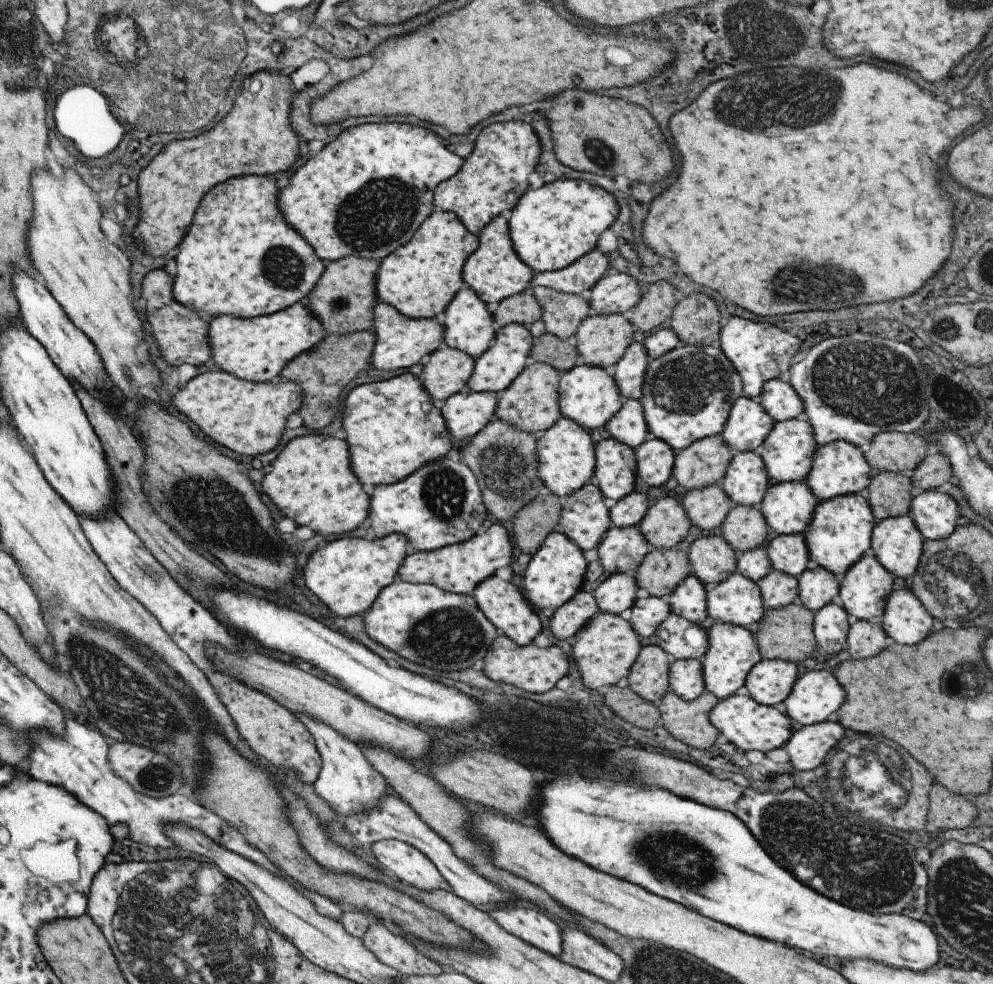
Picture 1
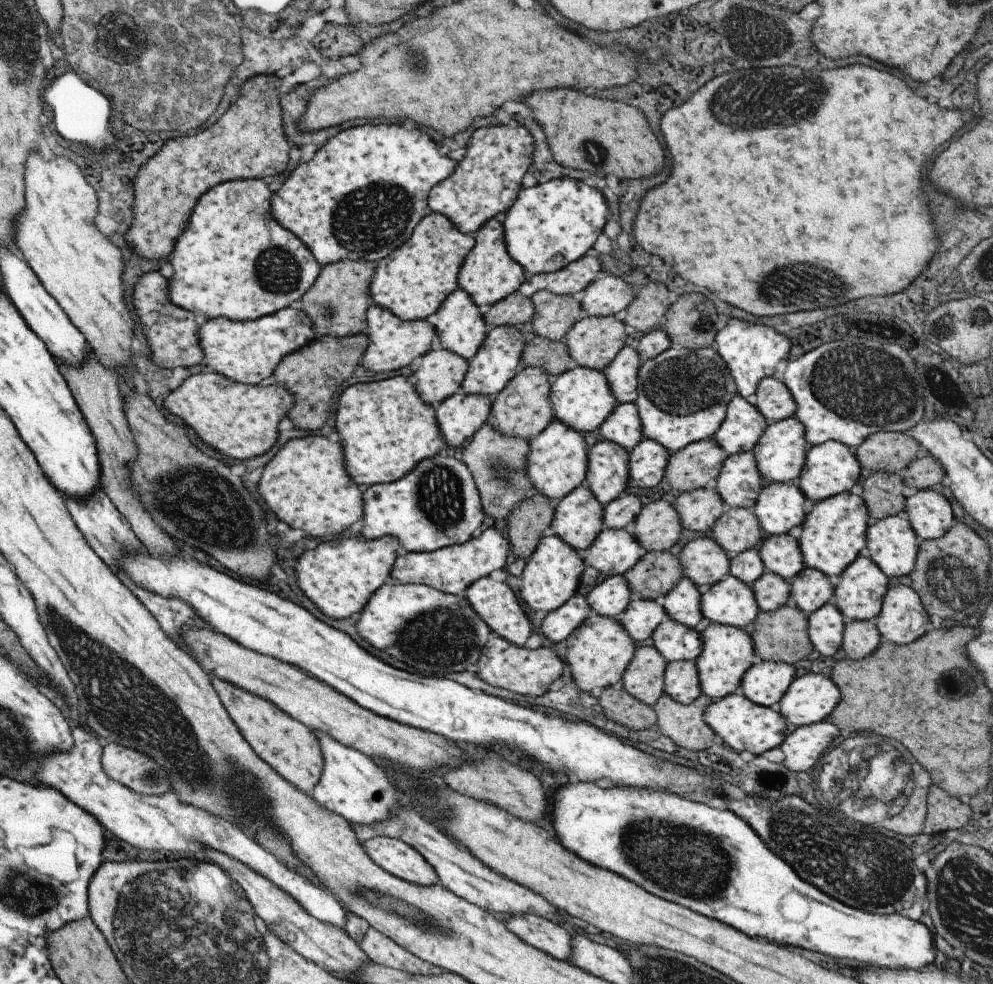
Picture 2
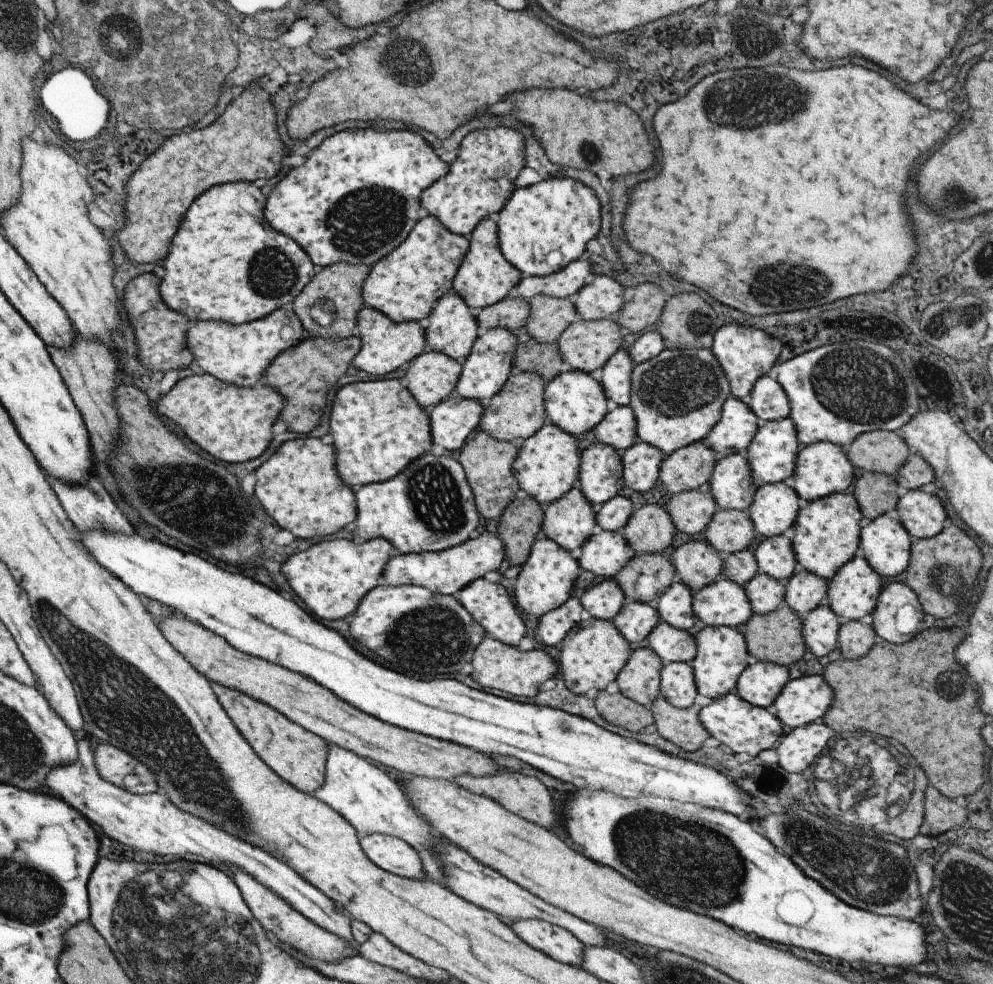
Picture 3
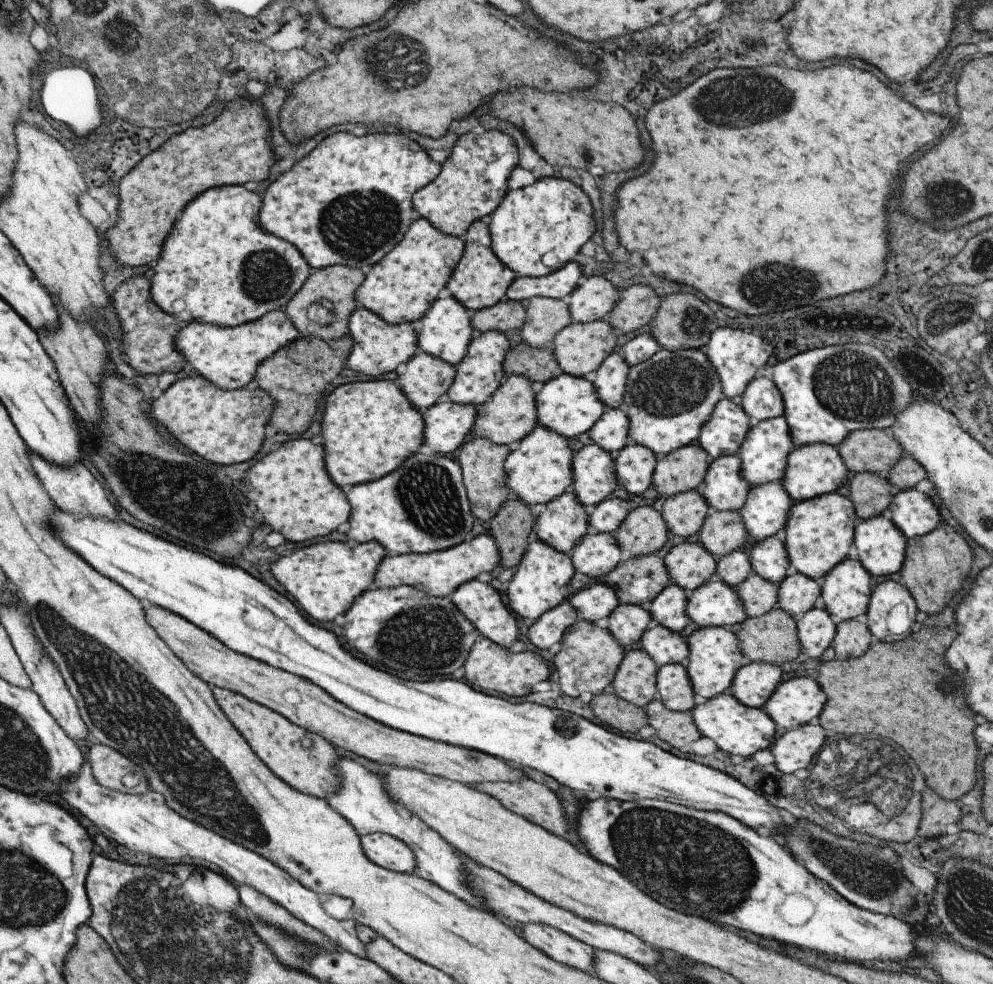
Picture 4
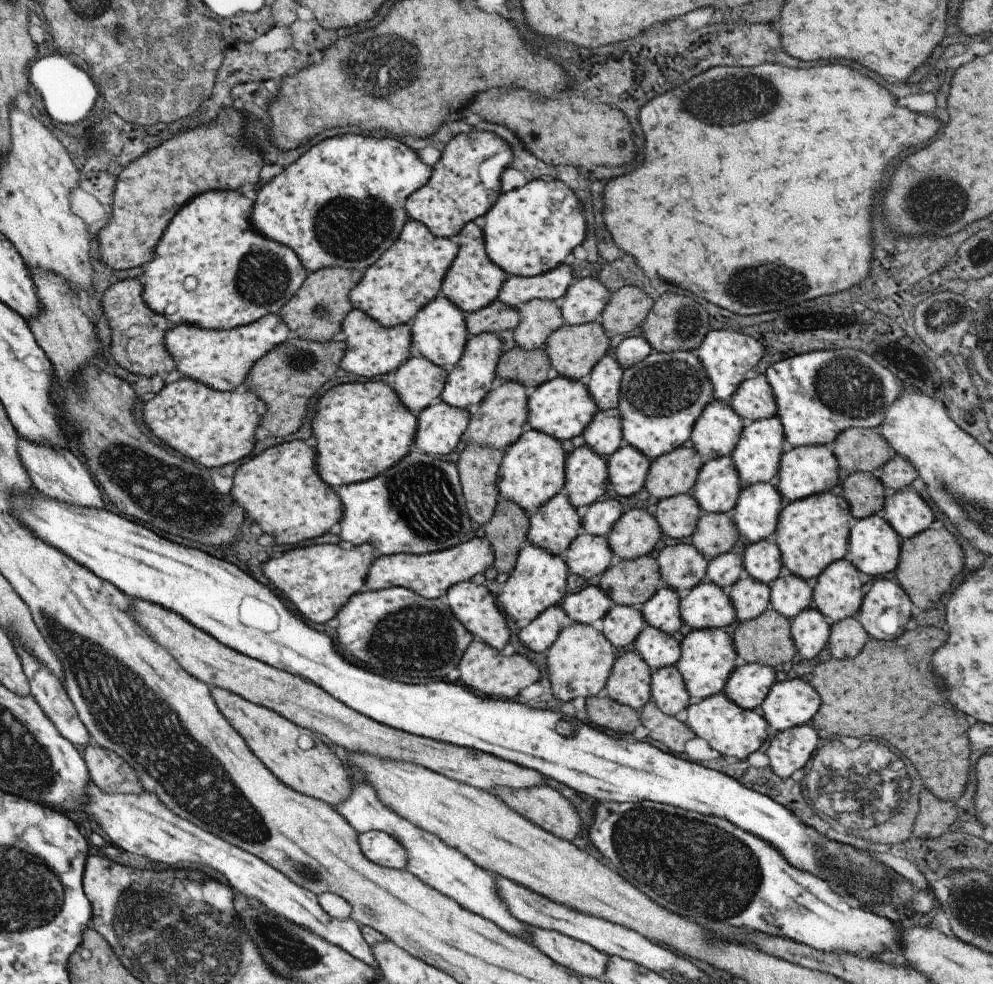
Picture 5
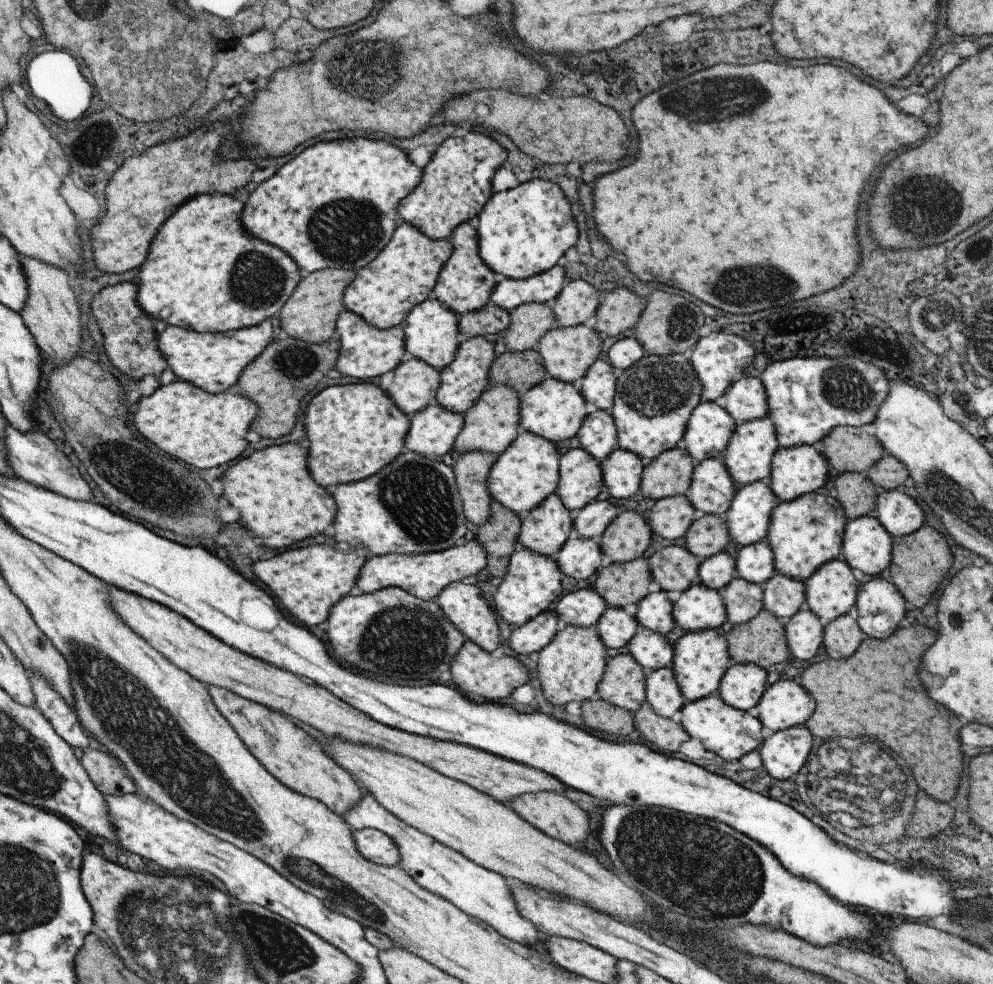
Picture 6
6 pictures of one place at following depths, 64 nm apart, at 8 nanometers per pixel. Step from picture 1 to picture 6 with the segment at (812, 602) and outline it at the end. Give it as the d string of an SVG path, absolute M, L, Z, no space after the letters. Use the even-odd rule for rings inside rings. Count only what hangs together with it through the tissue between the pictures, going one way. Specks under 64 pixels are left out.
M773 574L761 584L763 610L773 614L779 620L786 620L795 614L805 602L805 586L803 581L793 580L787 576Z

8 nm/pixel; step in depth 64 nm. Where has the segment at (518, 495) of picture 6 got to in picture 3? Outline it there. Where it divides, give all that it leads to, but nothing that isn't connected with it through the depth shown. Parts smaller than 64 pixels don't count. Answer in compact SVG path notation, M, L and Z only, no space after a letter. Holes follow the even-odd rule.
M545 423L533 436L519 441L519 452L513 458L513 476L521 495L533 498L537 504L549 504L559 500L573 487L579 486L579 454L584 444L571 434L565 434L557 426Z

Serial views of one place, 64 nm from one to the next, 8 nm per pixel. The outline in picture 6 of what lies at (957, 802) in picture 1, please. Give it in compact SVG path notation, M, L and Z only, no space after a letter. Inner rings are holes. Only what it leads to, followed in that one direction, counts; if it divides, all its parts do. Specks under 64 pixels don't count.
M923 790L917 792L914 798L914 811L905 824L905 834L911 838L928 839L942 833L953 820L953 808L947 803L933 800Z

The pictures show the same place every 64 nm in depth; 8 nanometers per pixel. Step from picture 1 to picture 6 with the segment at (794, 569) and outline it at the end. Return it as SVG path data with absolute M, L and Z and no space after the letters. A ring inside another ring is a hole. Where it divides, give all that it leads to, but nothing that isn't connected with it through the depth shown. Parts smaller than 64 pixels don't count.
M762 541L743 545L735 556L735 573L747 582L761 585L775 574L771 546Z

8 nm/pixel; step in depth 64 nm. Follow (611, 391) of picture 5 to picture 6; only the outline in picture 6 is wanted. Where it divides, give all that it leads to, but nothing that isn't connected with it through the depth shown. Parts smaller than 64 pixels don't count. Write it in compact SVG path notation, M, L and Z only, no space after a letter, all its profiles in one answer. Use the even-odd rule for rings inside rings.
M601 359L595 360L581 377L579 392L590 409L610 411L615 396L616 373L611 364Z

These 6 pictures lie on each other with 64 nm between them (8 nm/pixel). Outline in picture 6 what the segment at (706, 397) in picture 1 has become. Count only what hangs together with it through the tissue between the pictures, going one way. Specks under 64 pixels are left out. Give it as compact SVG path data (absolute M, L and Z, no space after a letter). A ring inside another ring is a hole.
M687 354L643 355L635 364L616 375L615 396L613 396L613 406L609 412L617 430L615 434L617 448L633 452L637 458L641 458L643 467L647 466L647 463L659 456L661 452L667 452L680 444L687 418L691 416L691 410L701 401L701 384L689 364Z

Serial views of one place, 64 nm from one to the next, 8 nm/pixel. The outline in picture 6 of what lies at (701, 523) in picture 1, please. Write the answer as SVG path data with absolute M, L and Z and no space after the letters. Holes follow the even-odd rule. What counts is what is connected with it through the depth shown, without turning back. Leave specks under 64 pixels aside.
M684 495L656 500L645 514L651 532L665 540L677 540L684 536L696 515L695 508Z

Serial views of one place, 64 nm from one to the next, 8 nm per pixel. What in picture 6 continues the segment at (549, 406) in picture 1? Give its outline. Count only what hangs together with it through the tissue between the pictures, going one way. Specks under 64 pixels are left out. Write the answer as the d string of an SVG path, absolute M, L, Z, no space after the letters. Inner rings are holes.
M497 384L484 390L481 396L463 414L463 428L455 437L451 452L463 453L469 450L501 454L518 435L519 429L519 395L509 386Z

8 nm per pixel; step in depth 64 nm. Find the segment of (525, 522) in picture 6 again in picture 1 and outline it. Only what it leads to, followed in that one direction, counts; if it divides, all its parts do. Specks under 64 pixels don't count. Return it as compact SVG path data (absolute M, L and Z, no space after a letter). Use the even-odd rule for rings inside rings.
M591 481L568 494L561 505L556 530L563 532L579 550L592 554L610 526L609 510L599 488Z

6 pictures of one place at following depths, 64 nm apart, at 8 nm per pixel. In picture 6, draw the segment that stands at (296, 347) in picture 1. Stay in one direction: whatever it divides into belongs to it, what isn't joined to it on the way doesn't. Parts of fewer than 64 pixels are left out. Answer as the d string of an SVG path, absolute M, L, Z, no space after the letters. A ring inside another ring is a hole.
M277 316L265 318L255 326L226 332L195 332L189 328L166 325L160 326L157 350L176 380L185 380L206 393L217 394L235 385L243 368L255 360L269 342L282 335Z

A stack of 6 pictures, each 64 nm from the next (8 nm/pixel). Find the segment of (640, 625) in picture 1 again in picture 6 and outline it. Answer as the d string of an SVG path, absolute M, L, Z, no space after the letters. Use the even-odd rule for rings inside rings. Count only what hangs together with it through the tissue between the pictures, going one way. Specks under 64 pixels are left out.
M607 607L595 624L595 632L605 648L617 650L625 646L639 626L633 615L626 614L623 608Z

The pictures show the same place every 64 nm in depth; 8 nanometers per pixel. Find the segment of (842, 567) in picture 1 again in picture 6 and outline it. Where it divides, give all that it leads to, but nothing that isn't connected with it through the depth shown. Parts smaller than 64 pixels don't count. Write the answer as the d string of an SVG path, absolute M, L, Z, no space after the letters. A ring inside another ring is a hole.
M810 492L790 501L778 502L771 510L767 536L764 538L771 546L774 573L806 581L819 566L837 557L843 526L849 521L841 504L831 496Z

